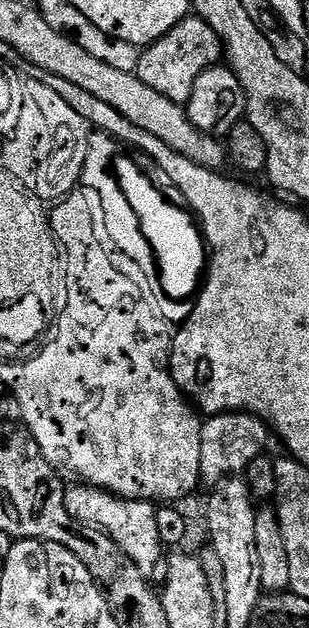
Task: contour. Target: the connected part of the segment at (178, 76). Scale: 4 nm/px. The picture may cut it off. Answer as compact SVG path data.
M186 17L173 26L161 39L141 51L137 62L136 75L143 85L151 85L151 89L163 93L163 97L171 97L171 101L186 104L191 97L191 89L195 89L195 81L208 67L216 67L222 62L223 48L221 38L207 25L207 21L196 17Z

